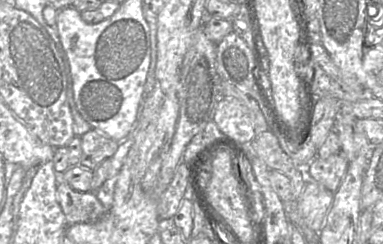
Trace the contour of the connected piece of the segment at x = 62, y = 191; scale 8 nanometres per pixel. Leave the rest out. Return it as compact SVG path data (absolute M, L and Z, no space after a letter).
M60 182L56 193L68 226L95 222L108 214L108 208L93 192L76 191L66 182Z

